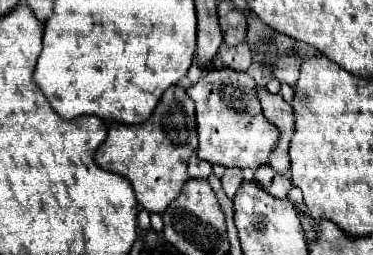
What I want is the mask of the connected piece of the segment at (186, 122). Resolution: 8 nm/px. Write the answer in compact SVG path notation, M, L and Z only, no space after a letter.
M174 86L162 94L158 106L146 122L136 126L114 122L108 128L108 138L96 150L94 162L108 172L124 176L132 184L140 206L152 214L164 212L182 190L188 180L186 164L188 158L196 154L196 148L198 134L194 122L194 102L186 96L184 88Z

